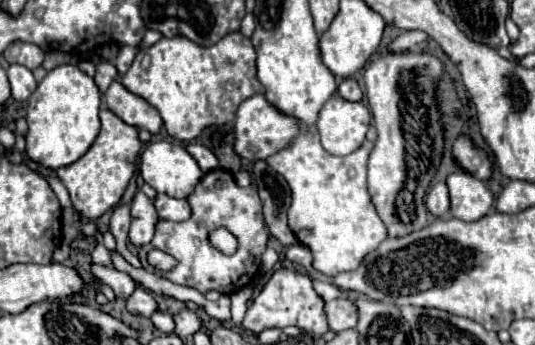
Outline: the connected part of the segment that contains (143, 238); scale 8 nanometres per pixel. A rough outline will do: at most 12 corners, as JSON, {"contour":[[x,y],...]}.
{"contour":[[138,191],[132,205],[130,241],[142,247],[152,241],[158,213]]}

